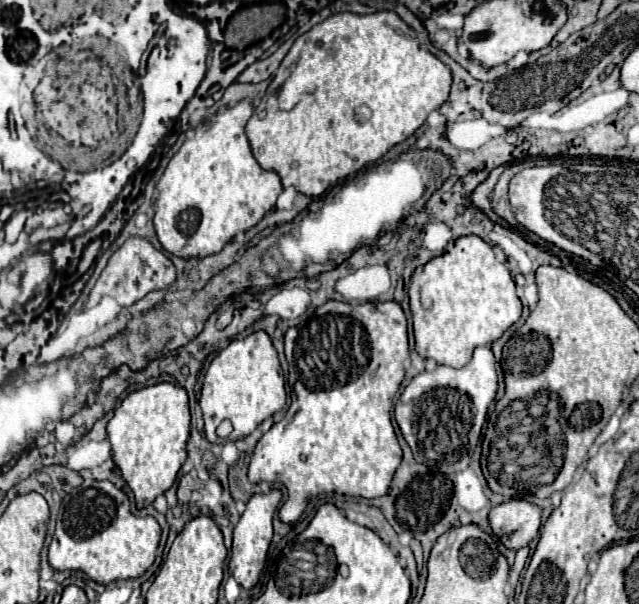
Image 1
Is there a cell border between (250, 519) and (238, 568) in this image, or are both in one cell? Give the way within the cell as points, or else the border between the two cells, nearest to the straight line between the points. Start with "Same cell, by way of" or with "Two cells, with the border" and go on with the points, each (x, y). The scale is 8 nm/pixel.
Same cell, by way of (248, 547)

